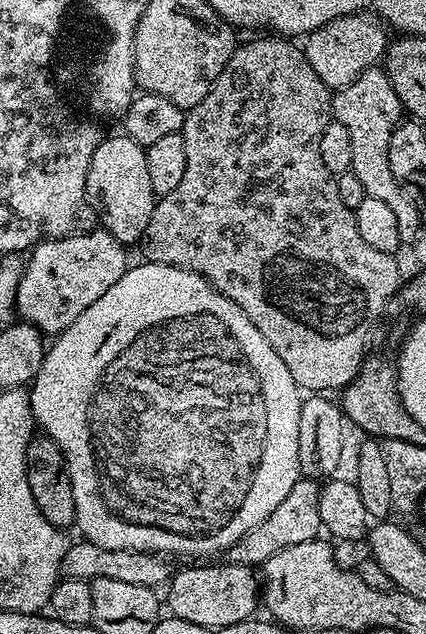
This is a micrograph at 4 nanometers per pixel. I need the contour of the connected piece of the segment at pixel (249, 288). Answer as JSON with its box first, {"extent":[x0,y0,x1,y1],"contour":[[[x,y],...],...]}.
{"extent":[141,34,401,394],"contour":[[[263,34],[260,40],[251,40],[248,44],[240,43],[235,53],[225,62],[225,70],[213,82],[209,94],[197,102],[197,106],[186,109],[183,118],[182,134],[185,138],[185,178],[181,178],[177,190],[173,194],[165,194],[155,201],[155,209],[149,218],[149,226],[145,226],[145,234],[141,241],[141,249],[148,261],[152,264],[164,264],[165,266],[177,266],[190,272],[201,274],[214,286],[214,288],[229,302],[241,306],[265,334],[265,342],[277,350],[281,362],[293,374],[293,382],[300,389],[311,394],[331,394],[331,391],[342,390],[353,383],[357,374],[363,369],[368,359],[367,347],[371,344],[371,335],[383,316],[387,307],[392,307],[395,293],[401,287],[399,280],[399,264],[396,257],[389,252],[373,250],[365,238],[361,238],[361,230],[357,230],[357,218],[354,211],[341,202],[341,194],[337,194],[337,179],[325,170],[325,162],[321,159],[321,134],[325,134],[325,126],[333,119],[331,115],[332,89],[317,78],[317,70],[309,66],[309,58],[298,43],[287,38],[280,38],[275,34]]]}

